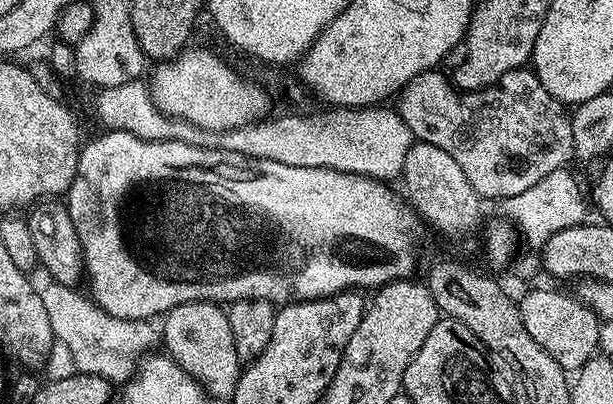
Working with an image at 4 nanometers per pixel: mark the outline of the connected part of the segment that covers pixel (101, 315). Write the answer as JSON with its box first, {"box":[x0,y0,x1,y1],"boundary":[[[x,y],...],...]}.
{"box":[37,276,156,383],"boundary":[[[44,276],[42,280],[37,288],[49,318],[49,327],[53,327],[55,339],[65,343],[73,355],[76,370],[104,377],[112,383],[129,381],[139,362],[156,348],[156,326],[150,320],[117,319],[117,315],[109,315],[109,311],[102,309],[88,296],[83,294],[82,297],[78,288],[57,283],[49,276]]]}

